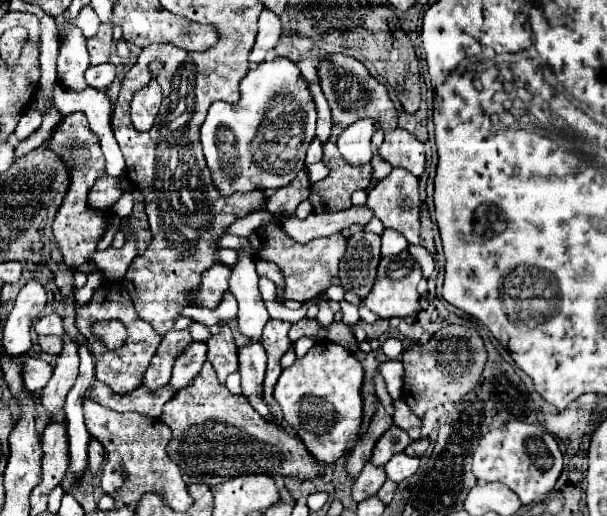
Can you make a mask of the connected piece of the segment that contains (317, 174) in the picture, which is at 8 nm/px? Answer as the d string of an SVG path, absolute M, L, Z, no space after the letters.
M320 161L318 165L306 165L306 173L308 173L308 179L312 185L326 179L328 171L330 171L330 167L326 165L326 161Z

